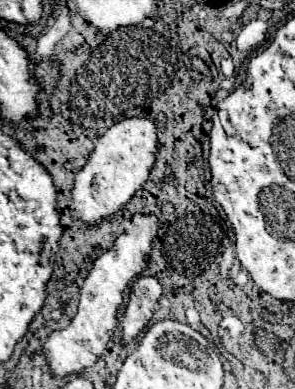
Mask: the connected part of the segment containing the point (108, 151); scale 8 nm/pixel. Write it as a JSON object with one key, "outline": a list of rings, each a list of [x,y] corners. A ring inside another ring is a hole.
{"outline":[[[131,117],[115,123],[97,141],[95,149],[89,153],[87,163],[77,171],[71,205],[81,223],[87,227],[101,225],[107,217],[115,215],[141,185],[149,179],[149,169],[155,163],[157,153],[157,129],[147,117]]]}

